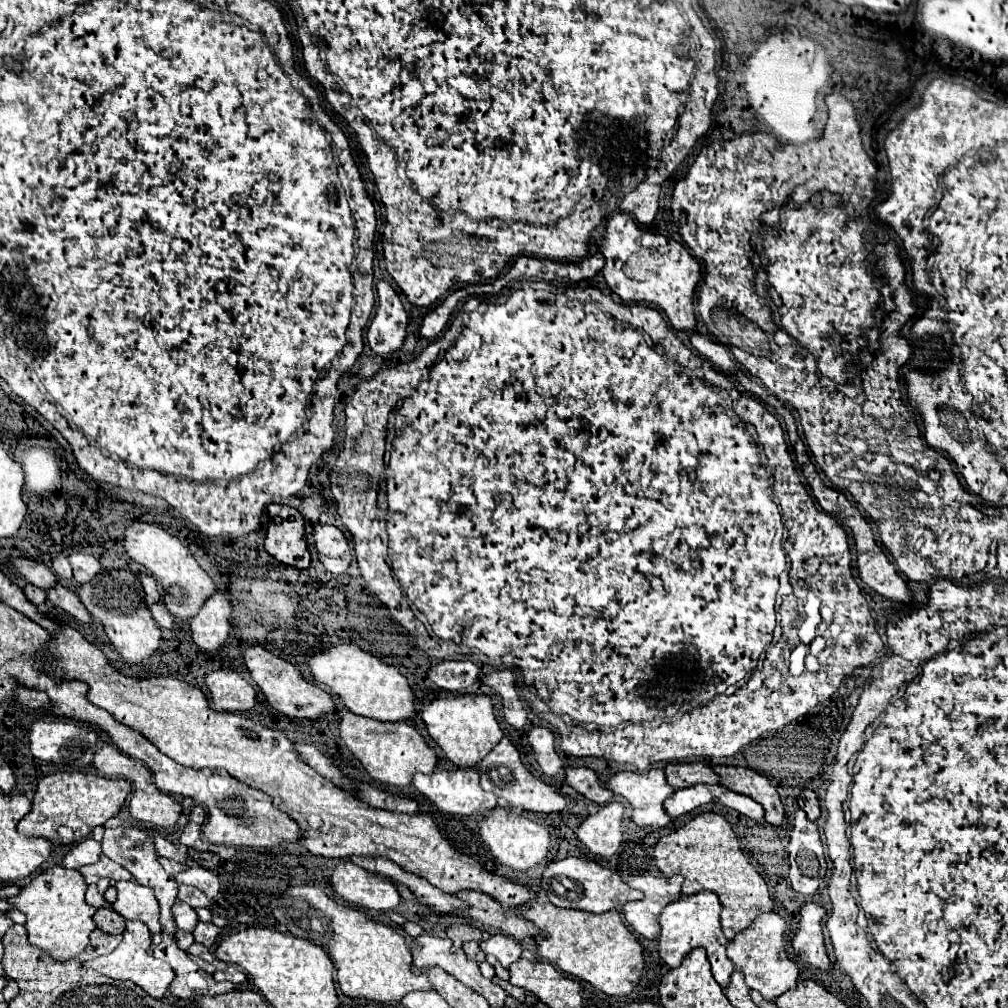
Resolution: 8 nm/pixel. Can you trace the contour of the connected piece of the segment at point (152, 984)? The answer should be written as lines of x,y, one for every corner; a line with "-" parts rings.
127,921
127,929
123,933
121,945
105,957
97,957
97,959
87,961
85,967
95,969
101,975
107,975
111,979
123,979
123,981
129,979
135,985
143,987
151,997
161,999
161,997
165,997
165,993
169,991
169,985
173,983
173,969
169,969
169,965
165,965
163,961
151,957
147,953
149,945
151,945
151,933
149,933
147,925
141,925
141,921

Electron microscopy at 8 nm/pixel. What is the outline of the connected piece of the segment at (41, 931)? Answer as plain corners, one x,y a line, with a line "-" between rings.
55,865
37,875
29,885
21,889
19,895
11,897
9,905
13,909
19,909
27,917
25,927
31,945
43,949
57,961
69,961
85,949
85,945
89,943
89,935
95,929
95,909
85,903
85,891
87,885
79,871

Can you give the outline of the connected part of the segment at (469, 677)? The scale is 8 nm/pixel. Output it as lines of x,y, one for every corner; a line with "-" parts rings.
441,661
429,669
429,679
447,691
459,691
471,687
481,675
481,669
469,661

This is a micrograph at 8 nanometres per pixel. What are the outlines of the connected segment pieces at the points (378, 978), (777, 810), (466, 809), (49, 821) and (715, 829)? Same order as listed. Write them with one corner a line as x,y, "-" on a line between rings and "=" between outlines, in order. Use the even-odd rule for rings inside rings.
293,887
293,895
273,899
269,903
269,911
275,917
279,931
309,939
329,953
339,971
339,989
347,997
365,997
375,1003
391,1003
399,1001
409,991
433,989
425,975
411,973
411,951
405,937
397,929
371,921
363,911
337,903
317,887
=
713,765
713,771
721,777
721,785
761,803
765,809
767,823
771,823
771,825
783,823
785,815
783,815
783,805
781,805
779,793
765,775
761,775
753,769
737,767
737,765
=
455,769
455,771
435,771
431,775
417,773
413,777
413,787
423,793
427,799
431,799
439,811
451,813
451,815
475,815
475,813
487,813
497,807
497,797
493,793
487,793
479,785
479,773
477,769
=
57,771
57,773
47,775
39,781
35,797
33,797
33,809
19,821
17,831
27,837
45,837
45,839
57,841
57,843
79,843
85,837
89,837
95,827
105,825
111,817
115,817
130,793
131,783
125,779
107,779
107,777
99,777
93,773
80,771
-
63,827
69,829
71,835
63,835
=
719,813
697,815
681,829
661,837
655,845
655,861
665,877
675,873
685,877
683,895
695,895
699,891
713,891
719,895
723,905
723,935
727,939
733,939
739,931
747,929
761,913
773,911
773,899
763,877
753,869
739,847
733,827

